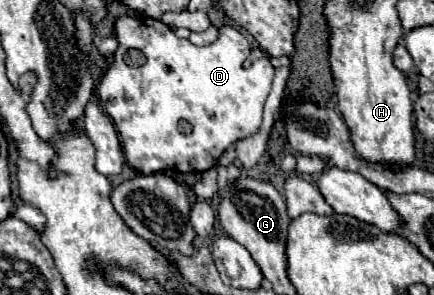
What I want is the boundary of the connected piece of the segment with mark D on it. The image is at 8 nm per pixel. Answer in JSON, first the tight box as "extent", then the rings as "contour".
{"extent":[99,16,275,174],"contour":[[[123,16],[115,20],[115,36],[119,40],[119,48],[101,80],[99,98],[119,132],[127,164],[137,172],[155,174],[169,168],[179,172],[203,172],[217,164],[229,144],[259,130],[275,68],[269,58],[259,60],[259,66],[243,68],[243,62],[251,52],[251,44],[237,28],[229,24],[221,26],[217,40],[199,48],[189,40],[177,38],[161,20]]]}

